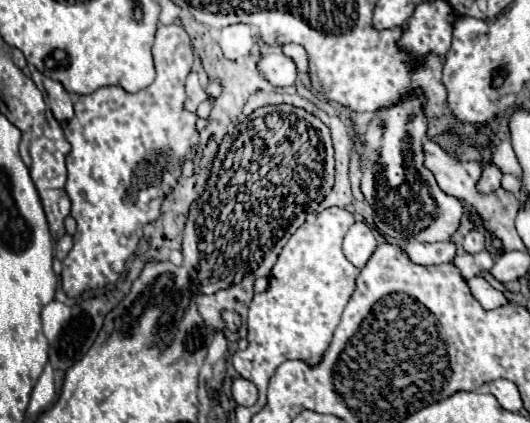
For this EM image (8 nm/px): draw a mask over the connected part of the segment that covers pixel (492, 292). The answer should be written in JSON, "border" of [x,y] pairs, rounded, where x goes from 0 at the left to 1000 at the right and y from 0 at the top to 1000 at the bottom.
{"border":[[[891,655],[883,664],[883,678],[891,688],[891,697],[898,702],[898,712],[913,726],[913,730],[940,730],[947,721],[958,716],[958,707],[951,702],[951,693],[943,693],[940,683],[932,683],[917,660],[909,655]]]}

